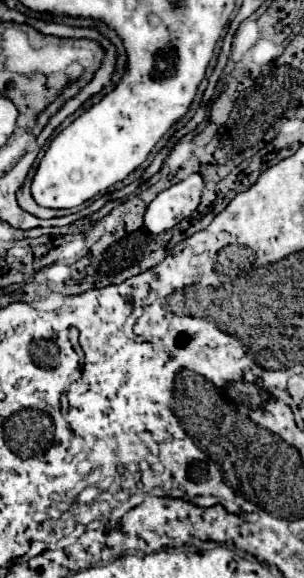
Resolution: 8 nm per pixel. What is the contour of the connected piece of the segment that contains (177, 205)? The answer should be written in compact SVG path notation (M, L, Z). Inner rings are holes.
M191 174L179 184L173 184L171 188L159 192L145 212L145 228L153 234L159 234L179 224L199 206L201 190L203 190L201 174Z

